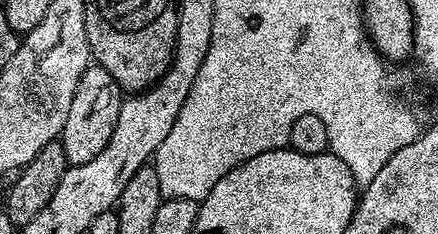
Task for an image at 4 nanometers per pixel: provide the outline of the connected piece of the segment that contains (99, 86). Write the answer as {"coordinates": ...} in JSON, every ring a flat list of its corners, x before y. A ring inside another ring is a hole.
{"coordinates":[[88,65,81,75,81,83,77,83,77,91,69,107,69,119,65,119,65,127,61,134,61,144,68,166,89,163,89,159,97,159,97,155,105,151,105,143,113,139,117,115,123,102,119,84,115,82,113,75,109,75,109,71,105,71,100,65]]}

